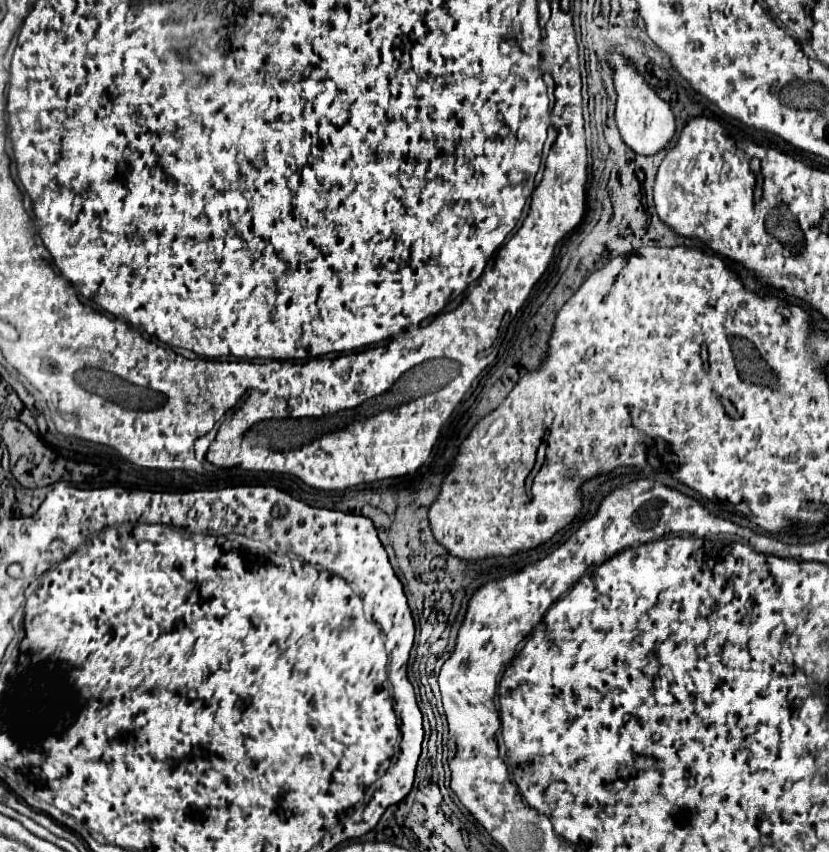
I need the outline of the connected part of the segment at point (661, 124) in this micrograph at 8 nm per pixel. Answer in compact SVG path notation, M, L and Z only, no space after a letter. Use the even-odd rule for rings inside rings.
M613 51L609 55L609 63L615 69L615 89L617 89L617 105L615 119L621 131L623 141L639 155L655 155L665 149L675 137L675 115L671 107L645 83L645 79L635 71L631 61Z

